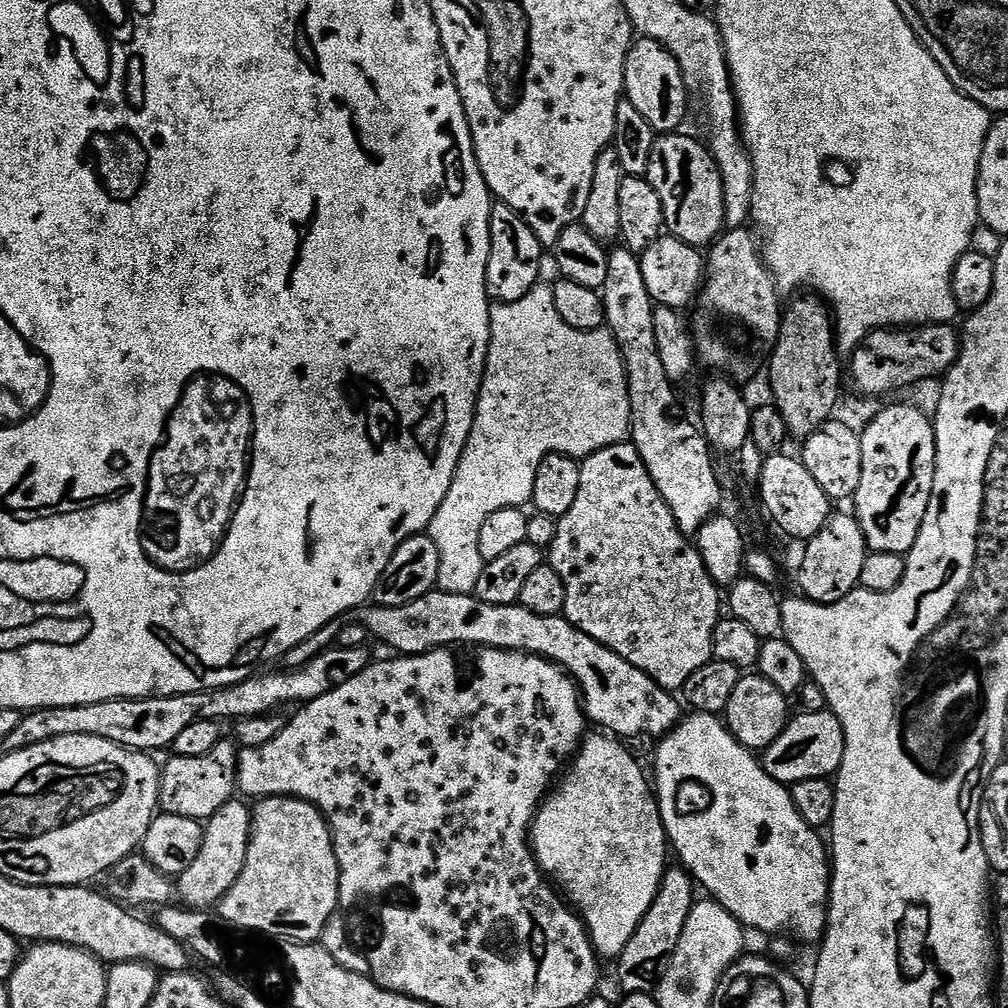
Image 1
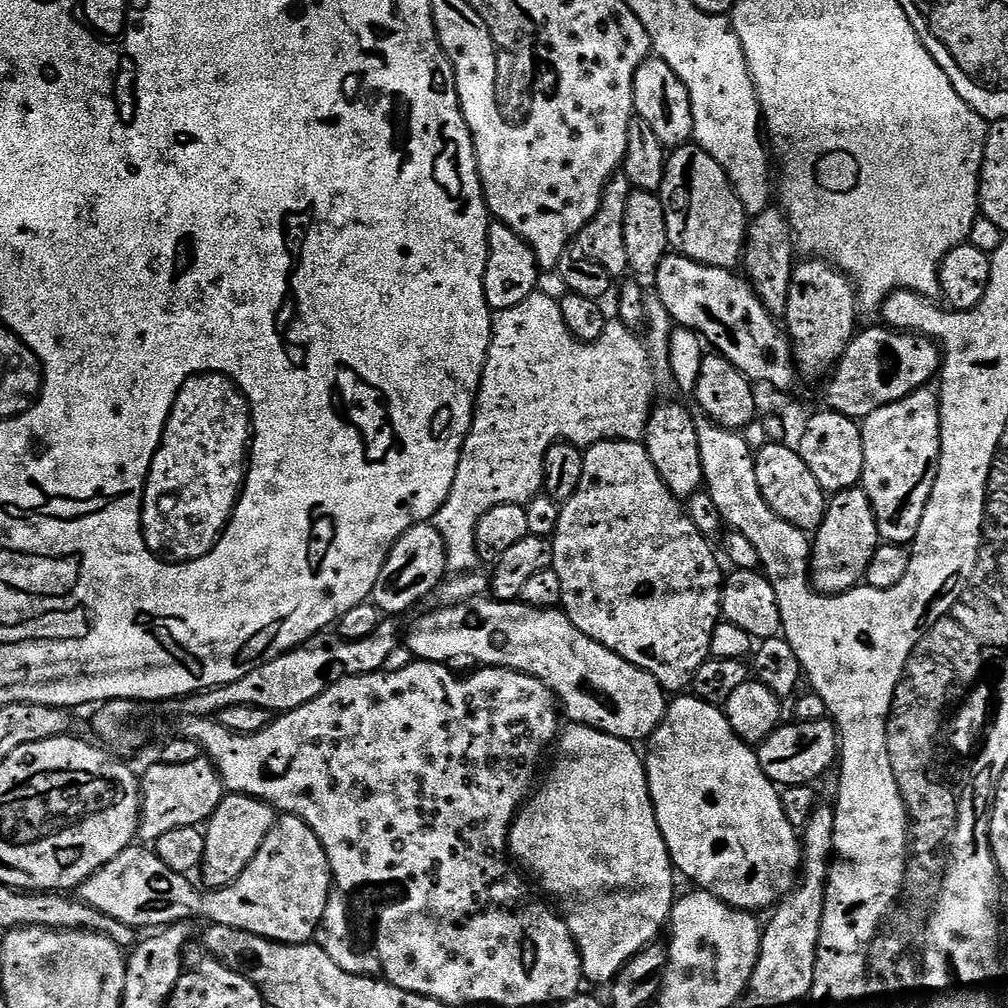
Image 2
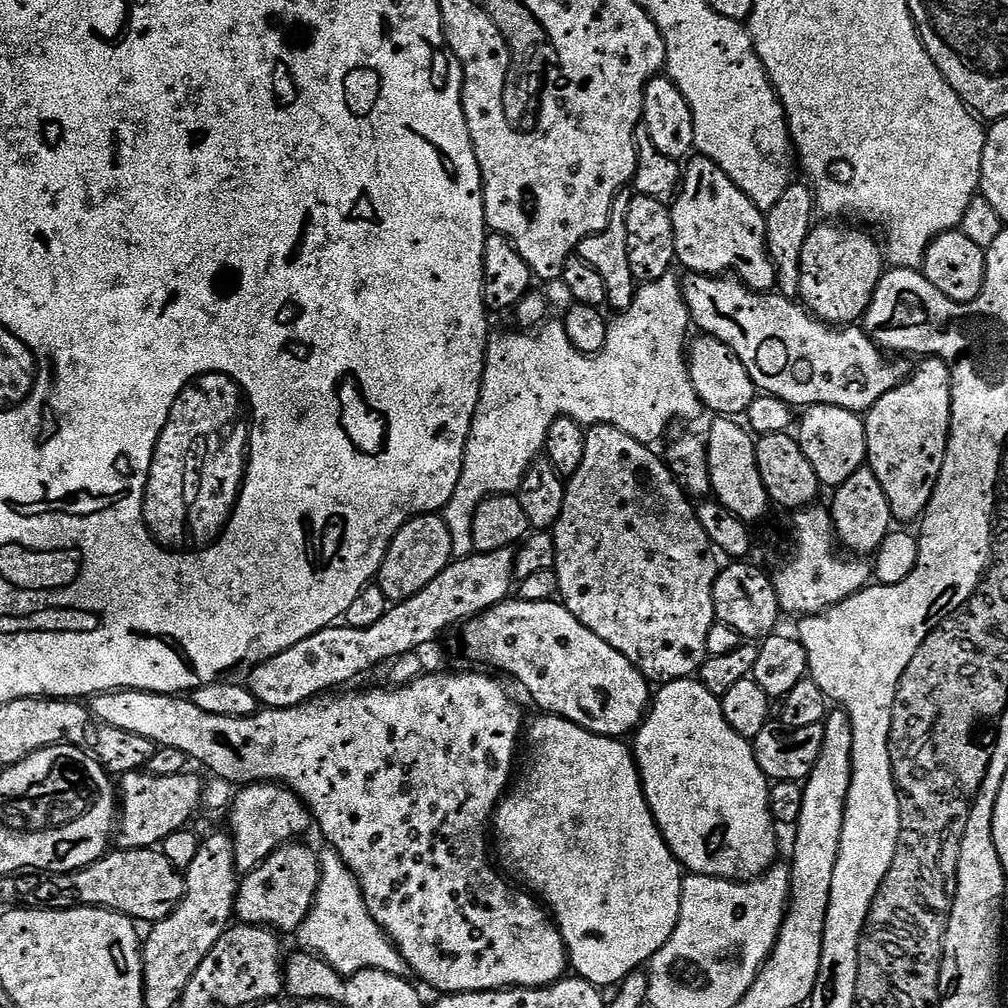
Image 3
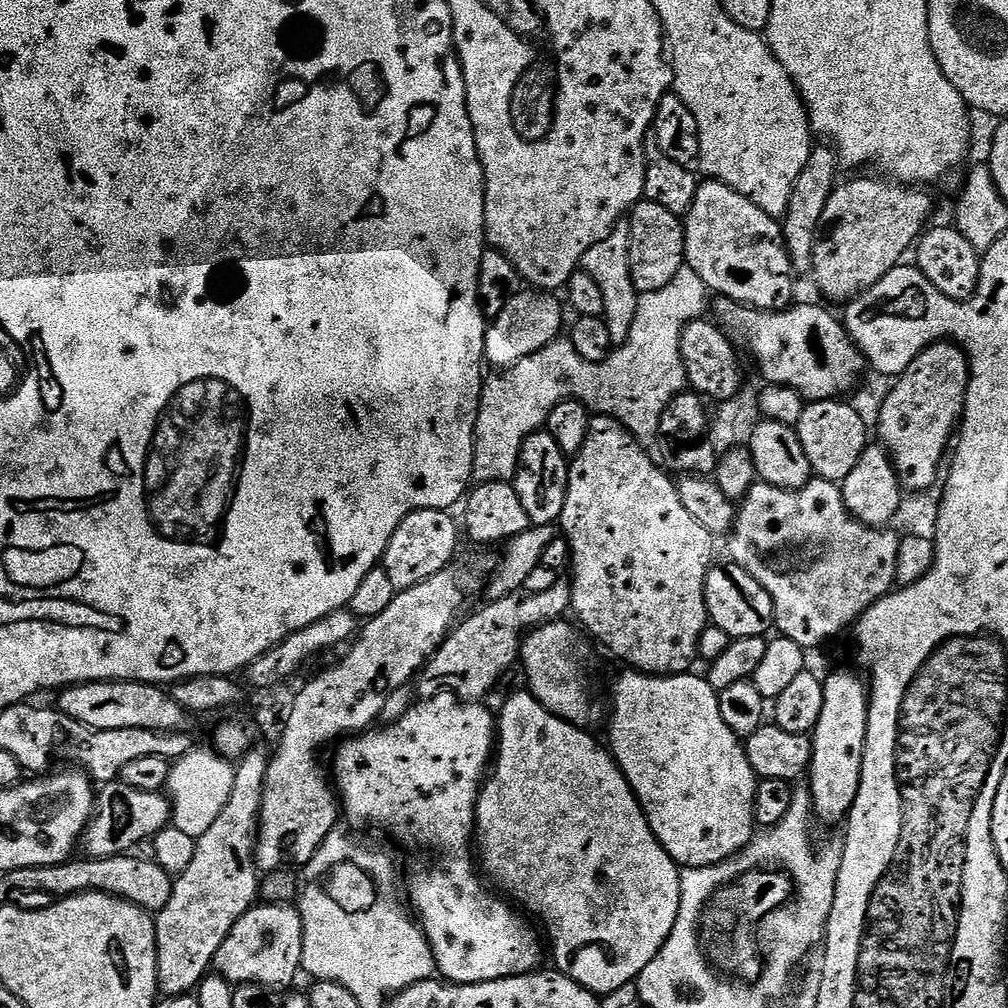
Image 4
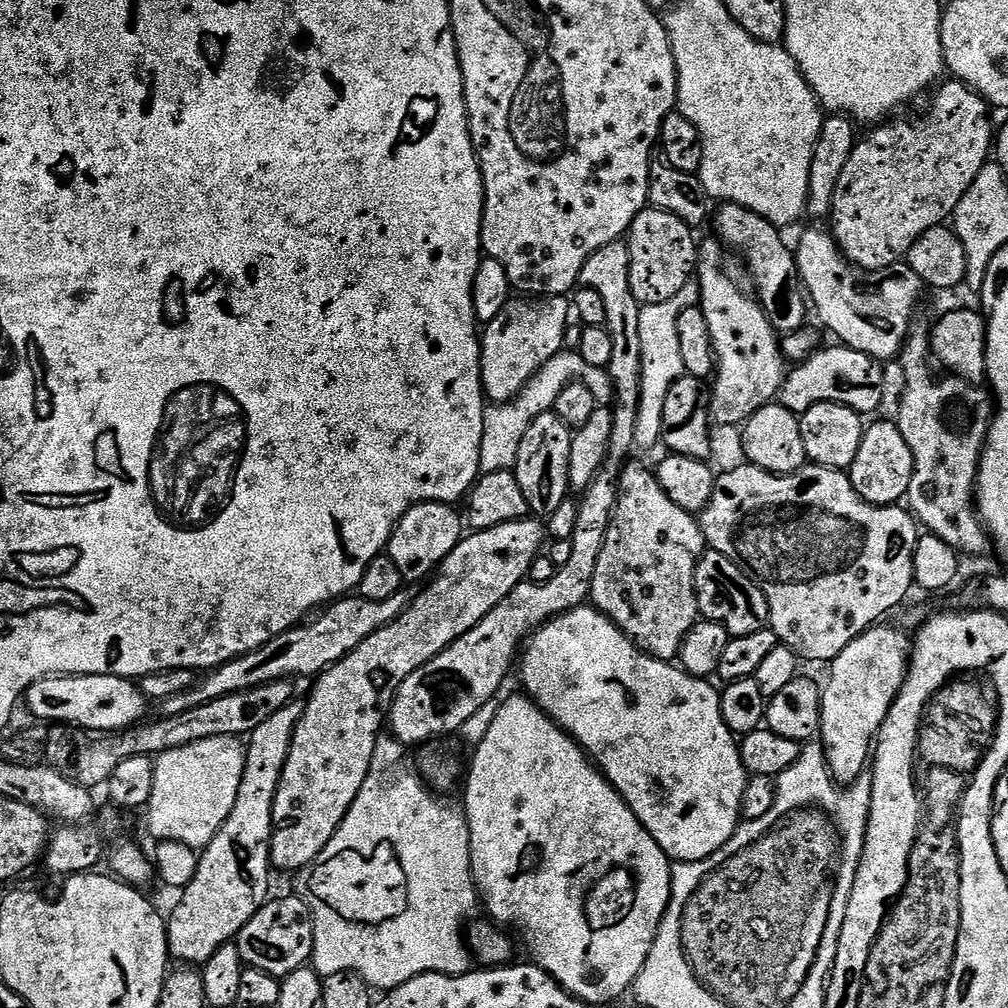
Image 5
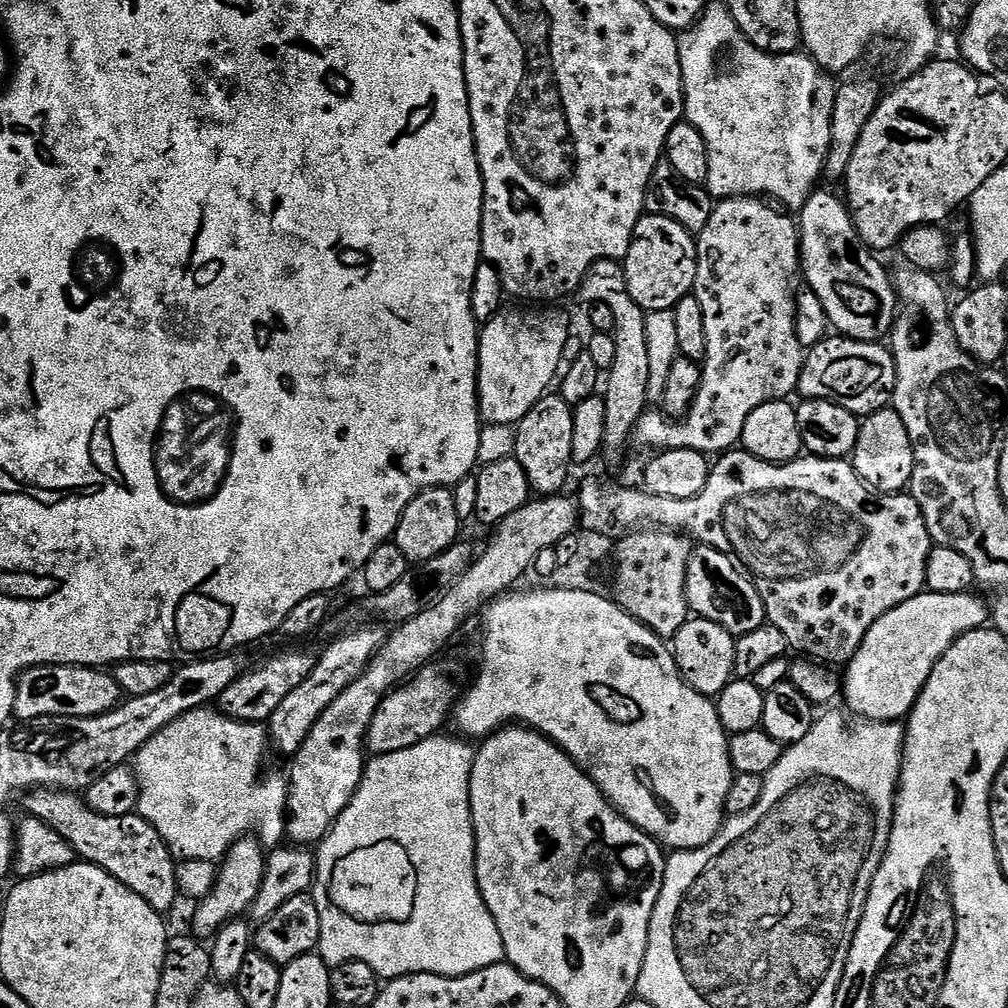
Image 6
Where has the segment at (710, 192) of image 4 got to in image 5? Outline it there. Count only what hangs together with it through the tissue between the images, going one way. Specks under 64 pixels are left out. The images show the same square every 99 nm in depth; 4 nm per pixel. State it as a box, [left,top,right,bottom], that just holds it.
[715,203,810,334]

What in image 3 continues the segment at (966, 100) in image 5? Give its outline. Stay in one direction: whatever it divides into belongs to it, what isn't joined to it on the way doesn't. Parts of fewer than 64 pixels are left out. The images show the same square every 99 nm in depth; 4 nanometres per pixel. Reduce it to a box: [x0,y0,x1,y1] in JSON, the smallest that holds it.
[799,222,886,326]

